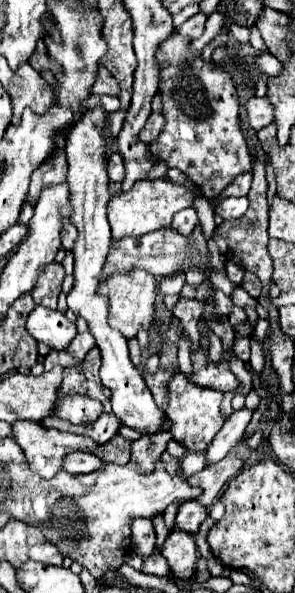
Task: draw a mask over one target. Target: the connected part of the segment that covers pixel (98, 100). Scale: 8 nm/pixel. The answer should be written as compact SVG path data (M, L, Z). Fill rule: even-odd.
M94 96L92 100L88 98L88 102L84 104L84 108L88 110L88 108L92 108L92 106L96 106L96 104L104 104L104 108L106 108L108 112L120 110L120 100L118 100L118 98L112 98L112 96Z

